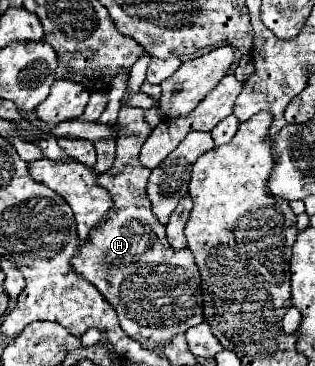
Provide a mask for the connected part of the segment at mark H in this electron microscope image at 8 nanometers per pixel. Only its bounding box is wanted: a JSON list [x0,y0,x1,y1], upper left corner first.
[71,104,203,344]

